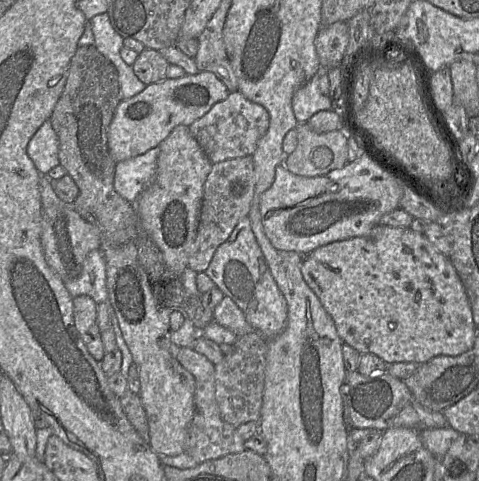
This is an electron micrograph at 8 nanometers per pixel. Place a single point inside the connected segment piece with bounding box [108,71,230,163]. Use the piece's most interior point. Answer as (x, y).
(140, 123)

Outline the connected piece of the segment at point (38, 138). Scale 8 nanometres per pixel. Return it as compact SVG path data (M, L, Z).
M48 119L31 137L26 151L37 171L47 176L52 168L59 165L58 150L59 140Z

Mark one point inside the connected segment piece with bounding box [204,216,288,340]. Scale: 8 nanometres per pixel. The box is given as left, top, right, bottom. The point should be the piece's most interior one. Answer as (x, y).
(238, 268)

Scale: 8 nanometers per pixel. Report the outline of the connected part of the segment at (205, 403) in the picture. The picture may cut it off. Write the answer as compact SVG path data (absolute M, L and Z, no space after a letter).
M187 347L178 350L177 360L193 375L196 383L194 414L187 429L184 452L203 463L246 450L245 441L238 434L237 428L224 421L221 416L215 397L215 365L204 355Z

